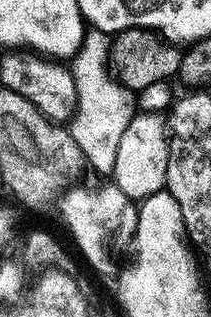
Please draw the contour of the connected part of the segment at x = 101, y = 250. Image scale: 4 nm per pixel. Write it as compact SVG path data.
M114 183L108 185L80 185L69 189L61 196L60 213L74 239L75 245L87 263L100 275L110 278L117 272L110 255L110 233L133 233L138 227L137 204L122 193Z

